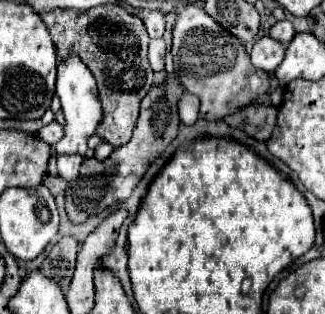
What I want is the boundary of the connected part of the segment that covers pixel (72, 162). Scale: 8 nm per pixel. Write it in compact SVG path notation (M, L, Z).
M59 155L57 157L57 169L59 169L59 175L69 183L73 181L75 177L79 177L79 167L83 163L83 157L81 155Z

